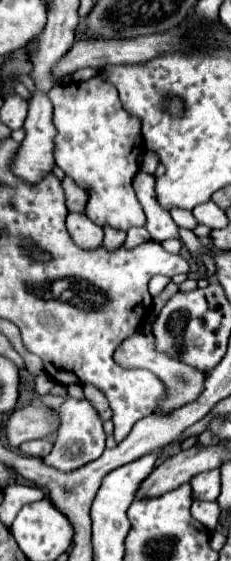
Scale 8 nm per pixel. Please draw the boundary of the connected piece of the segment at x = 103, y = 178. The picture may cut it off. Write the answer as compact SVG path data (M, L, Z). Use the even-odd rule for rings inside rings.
M104 72L86 82L54 86L50 100L54 104L52 122L56 126L54 160L80 188L88 184L90 202L86 216L100 226L108 224L118 230L144 226L146 216L132 188L132 178L138 172L136 156L144 148L140 120L122 108L118 92L108 84Z

